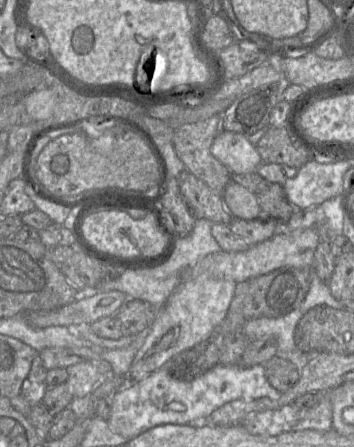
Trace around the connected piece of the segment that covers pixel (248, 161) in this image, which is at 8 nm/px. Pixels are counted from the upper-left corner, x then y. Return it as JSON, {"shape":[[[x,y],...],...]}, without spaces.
{"shape":[[[224,130],[220,133],[212,143],[211,152],[233,175],[256,172],[263,163],[256,145],[236,132]]]}

